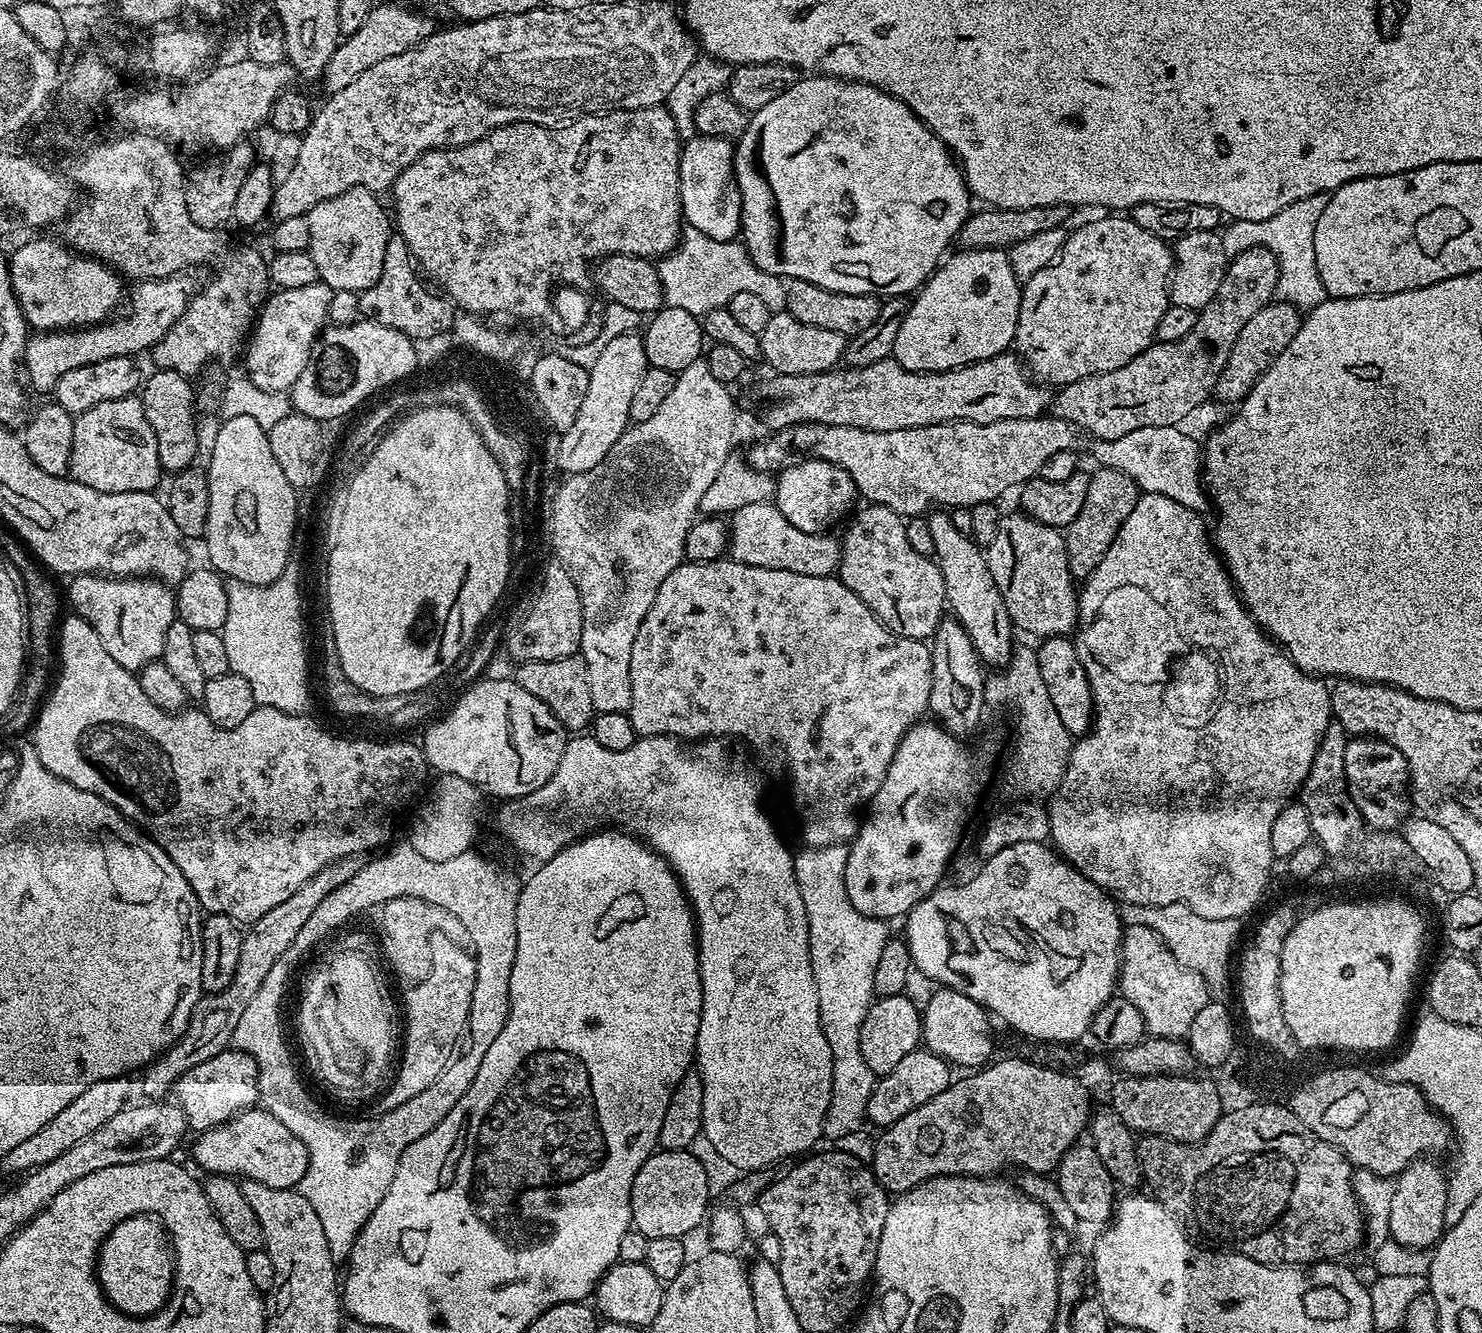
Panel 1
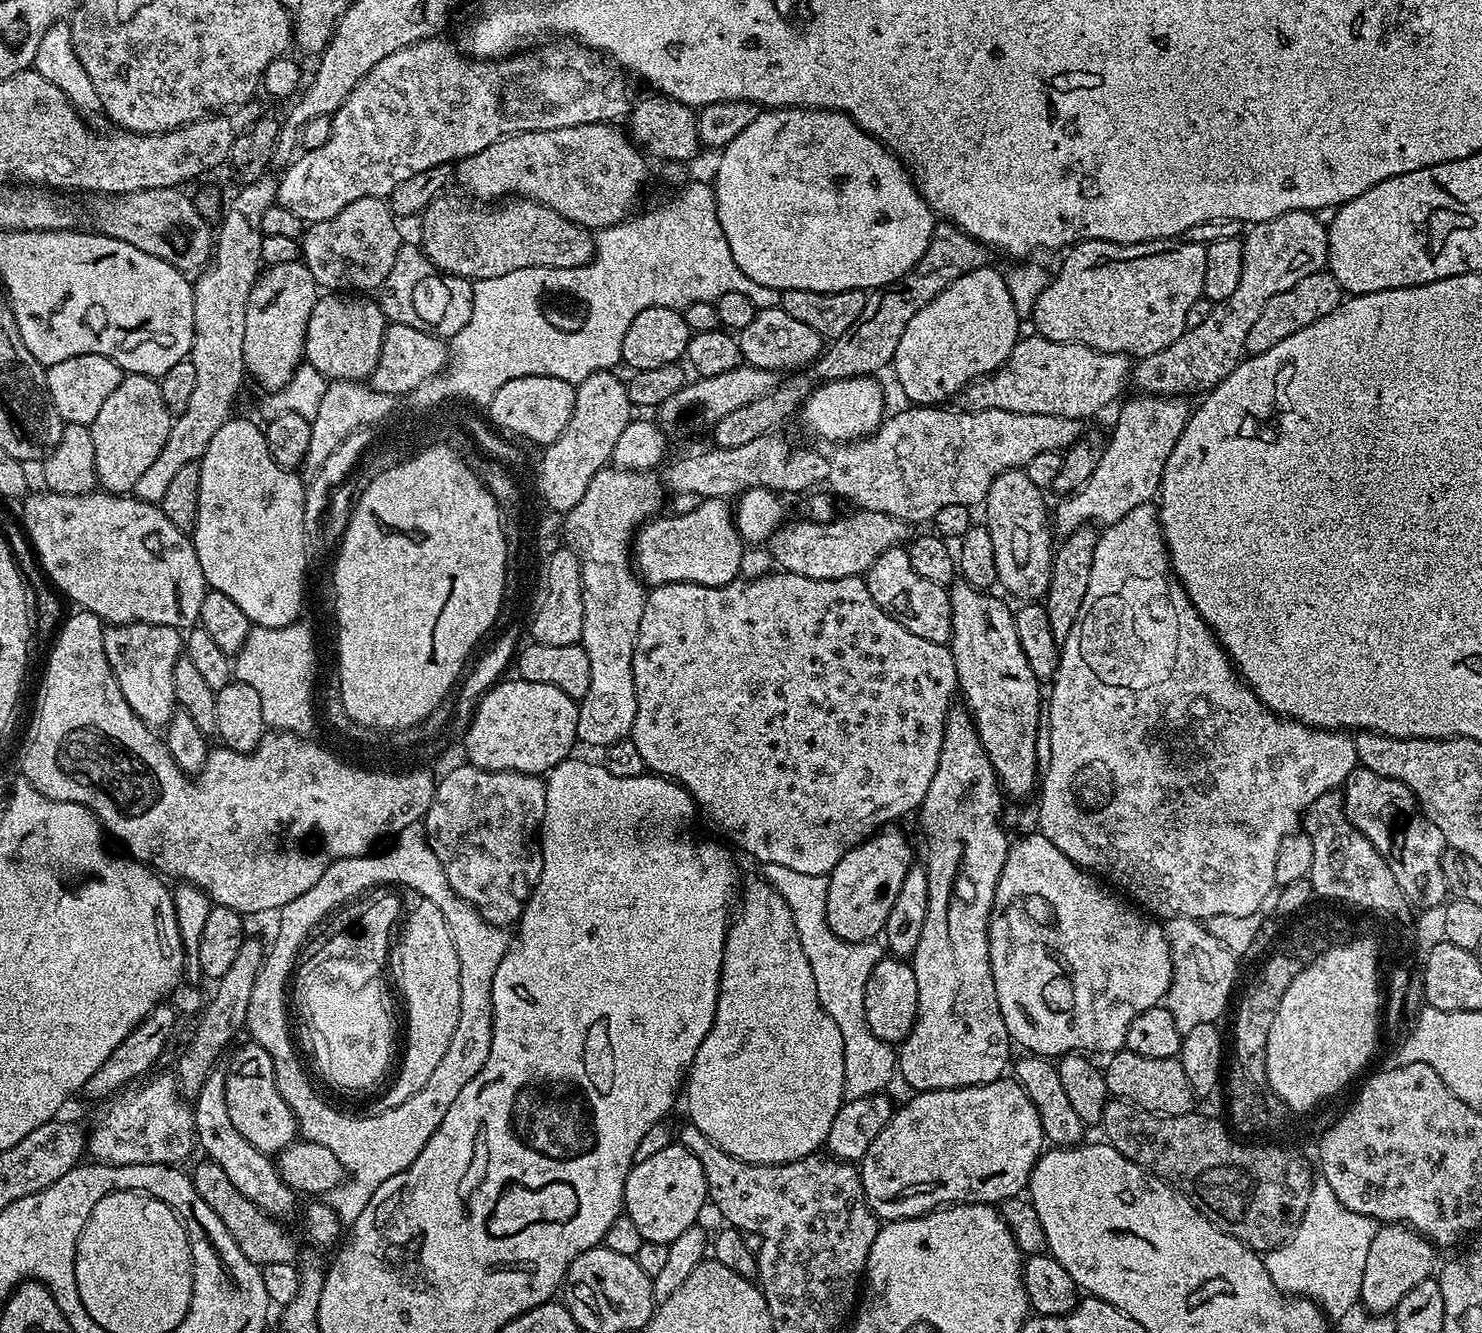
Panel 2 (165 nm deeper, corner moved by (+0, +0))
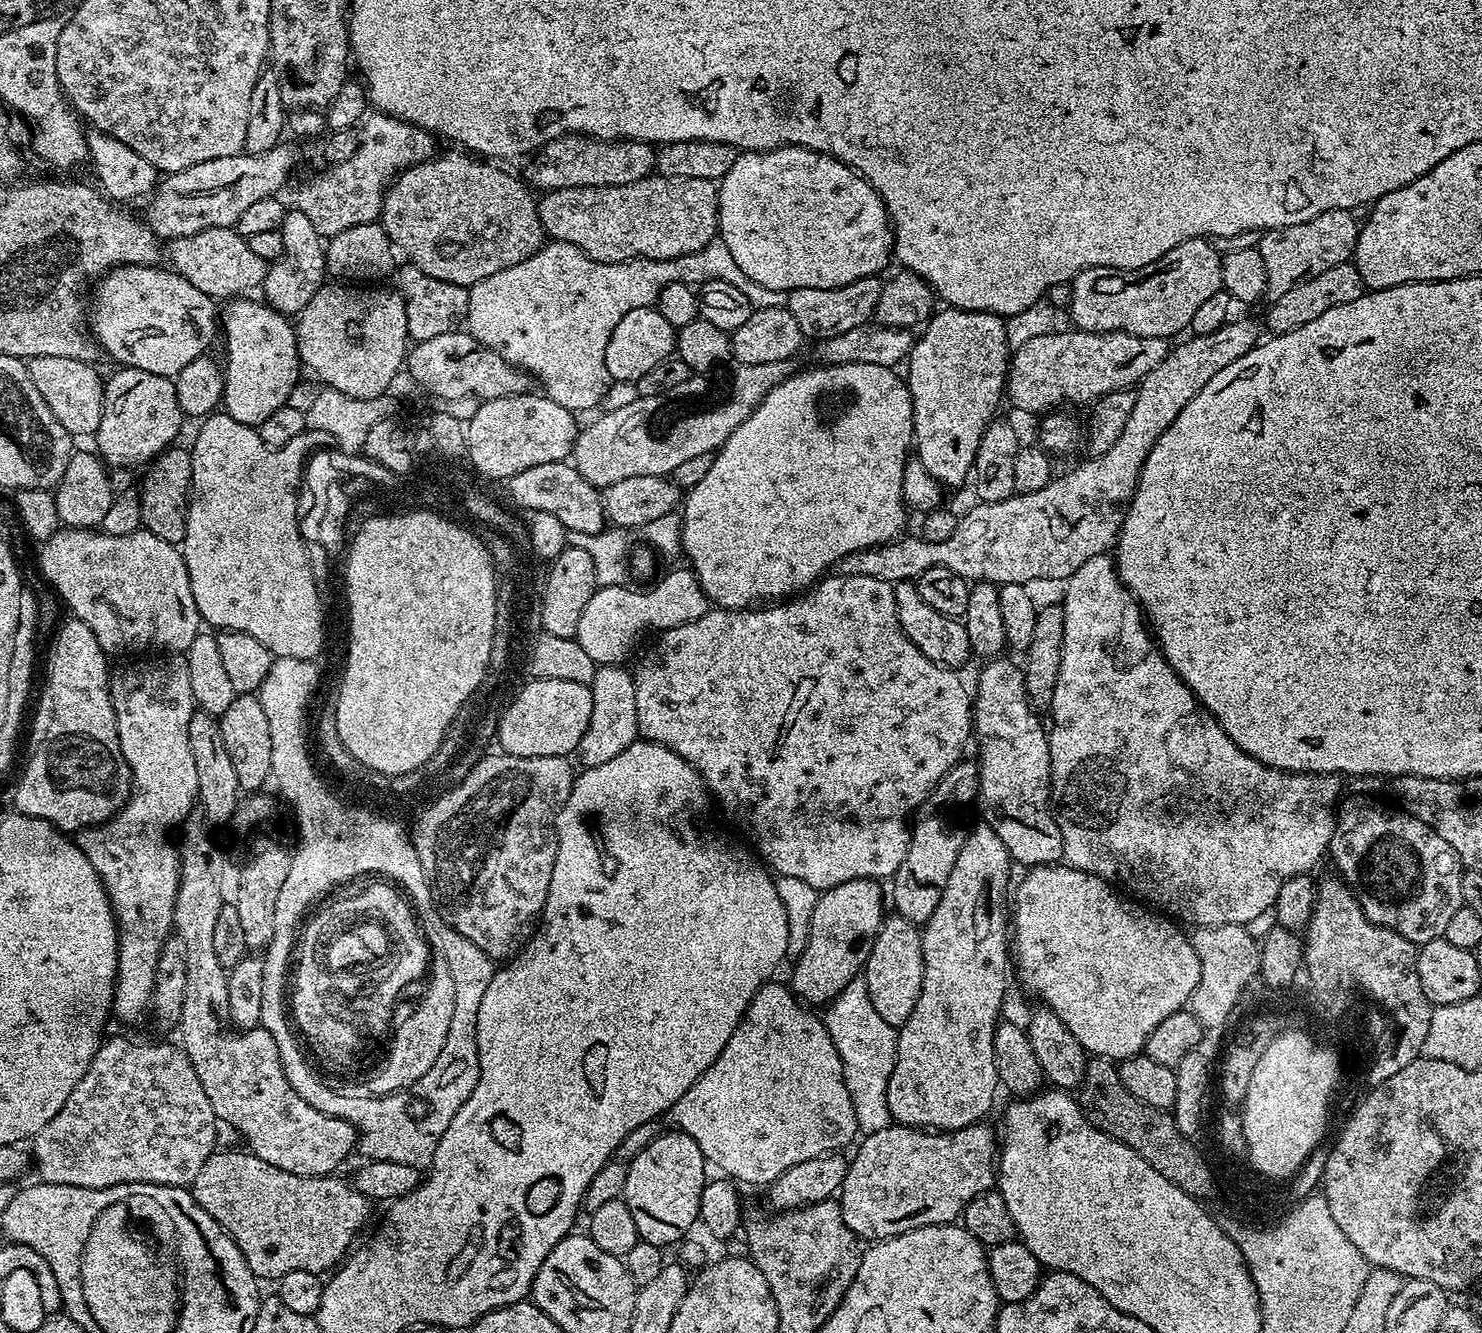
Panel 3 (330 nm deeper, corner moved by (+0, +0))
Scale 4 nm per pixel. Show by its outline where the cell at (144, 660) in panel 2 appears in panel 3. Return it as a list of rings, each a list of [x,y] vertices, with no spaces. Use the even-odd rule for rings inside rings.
[[[184,654],[164,657],[165,660],[152,660],[149,664],[128,664],[111,673],[108,689],[118,726],[118,742],[132,772],[134,787],[127,804],[111,820],[85,828],[78,836],[78,846],[96,871],[96,877],[104,884],[104,893],[108,895],[108,903],[116,920],[116,982],[111,1011],[115,1019],[117,1016],[124,1024],[138,1023],[144,1012],[146,1016],[149,1011],[158,954],[173,931],[172,914],[180,881],[180,863],[176,858],[173,837],[171,840],[168,835],[179,829],[198,802],[198,773],[190,754],[190,718],[194,701],[190,690],[188,657]]]

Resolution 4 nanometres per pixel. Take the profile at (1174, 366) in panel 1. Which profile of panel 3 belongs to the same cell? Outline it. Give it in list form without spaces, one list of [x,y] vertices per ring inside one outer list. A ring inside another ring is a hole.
[[[1346,208],[1326,210],[1294,226],[1261,231],[1258,247],[1262,262],[1266,262],[1267,295],[1272,298],[1281,296],[1286,294],[1286,290],[1294,290],[1298,282],[1322,274],[1322,270],[1330,270],[1330,266],[1349,263],[1353,259],[1360,233],[1360,224],[1352,216],[1355,215]]]

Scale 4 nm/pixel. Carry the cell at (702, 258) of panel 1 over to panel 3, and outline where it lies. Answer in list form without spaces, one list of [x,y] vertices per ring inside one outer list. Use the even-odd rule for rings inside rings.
[[[552,240],[545,243],[539,252],[535,252],[526,262],[518,262],[518,266],[510,266],[506,270],[498,270],[498,274],[490,274],[490,278],[482,278],[482,282],[468,289],[468,314],[466,331],[481,346],[494,350],[503,360],[510,362],[522,372],[536,376],[544,383],[543,395],[548,396],[558,406],[566,406],[574,414],[588,412],[599,405],[606,394],[610,377],[606,370],[606,342],[610,342],[610,334],[614,334],[614,326],[630,314],[635,308],[651,308],[657,303],[666,286],[670,282],[682,282],[699,286],[706,282],[730,282],[750,298],[753,309],[782,308],[788,303],[788,293],[782,290],[766,290],[766,286],[758,286],[754,278],[746,278],[734,262],[730,250],[719,240],[711,240],[702,250],[694,254],[679,256],[673,260],[623,260],[617,264],[599,264],[590,258],[578,246],[570,242]]]

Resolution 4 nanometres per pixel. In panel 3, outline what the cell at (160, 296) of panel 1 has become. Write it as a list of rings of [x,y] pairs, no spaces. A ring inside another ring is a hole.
[[[379,110],[363,121],[359,134],[360,145],[352,159],[325,167],[325,172],[296,192],[294,208],[310,218],[320,237],[331,238],[350,226],[377,223],[388,185],[407,168],[433,159],[438,152],[433,133]]]

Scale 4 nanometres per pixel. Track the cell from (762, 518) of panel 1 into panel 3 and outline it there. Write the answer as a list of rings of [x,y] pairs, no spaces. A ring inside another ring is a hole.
[[[1237,318],[1231,320],[1229,324],[1224,324],[1214,334],[1202,334],[1201,336],[1189,335],[1188,340],[1181,339],[1180,345],[1173,347],[1169,351],[1167,358],[1158,362],[1146,378],[1142,378],[1138,387],[1135,389],[1134,410],[1130,410],[1130,418],[1126,418],[1126,426],[1122,429],[1122,435],[1118,437],[1118,442],[1106,450],[1106,454],[1093,456],[1085,459],[1085,464],[1077,466],[1073,472],[1068,472],[1065,476],[1057,475],[1042,490],[1034,490],[1017,494],[999,500],[998,502],[973,503],[973,508],[968,513],[960,516],[958,526],[946,542],[930,542],[921,538],[919,535],[905,534],[898,540],[891,540],[889,544],[879,544],[877,548],[867,548],[861,552],[851,552],[849,556],[843,556],[838,565],[838,572],[841,576],[869,576],[879,580],[889,582],[899,582],[902,580],[915,581],[926,570],[934,566],[946,566],[954,570],[963,580],[969,582],[984,581],[997,586],[1002,584],[1022,584],[1031,585],[1031,580],[1060,580],[1067,581],[1069,576],[1082,566],[1082,562],[1087,562],[1089,558],[1103,556],[1115,545],[1120,538],[1120,527],[1124,525],[1124,515],[1128,513],[1128,508],[1132,505],[1132,499],[1136,493],[1136,487],[1142,474],[1142,466],[1154,450],[1154,442],[1166,434],[1170,422],[1182,414],[1186,402],[1218,374],[1230,362],[1237,360],[1242,354],[1249,352],[1261,343],[1261,325],[1249,318]]]

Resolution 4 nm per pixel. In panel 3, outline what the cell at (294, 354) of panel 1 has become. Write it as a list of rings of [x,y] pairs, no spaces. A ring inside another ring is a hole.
[[[295,208],[289,209],[280,227],[284,256],[269,265],[267,276],[261,284],[265,303],[287,316],[299,314],[310,299],[325,285],[328,271],[325,262],[325,243],[320,237],[310,218]]]

